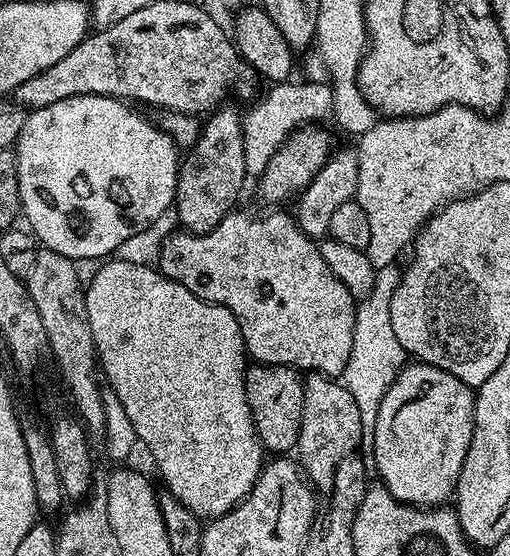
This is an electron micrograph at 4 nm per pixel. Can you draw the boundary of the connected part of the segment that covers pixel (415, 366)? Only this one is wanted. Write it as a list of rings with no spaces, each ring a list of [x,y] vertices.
[[[417,361],[407,362],[402,371],[396,377],[396,381],[392,381],[392,385],[388,389],[388,393],[384,393],[384,401],[380,401],[380,409],[376,413],[376,429],[374,430],[374,450],[372,458],[374,458],[374,467],[378,470],[381,486],[386,487],[392,493],[392,497],[396,497],[402,503],[408,503],[411,507],[437,507],[447,502],[446,498],[453,496],[458,489],[458,478],[460,477],[460,469],[464,465],[464,457],[468,457],[468,449],[472,441],[472,433],[474,432],[474,396],[475,388],[469,387],[464,381],[460,381],[460,377],[452,377],[452,373],[448,373],[439,367],[433,367],[427,363]]]

